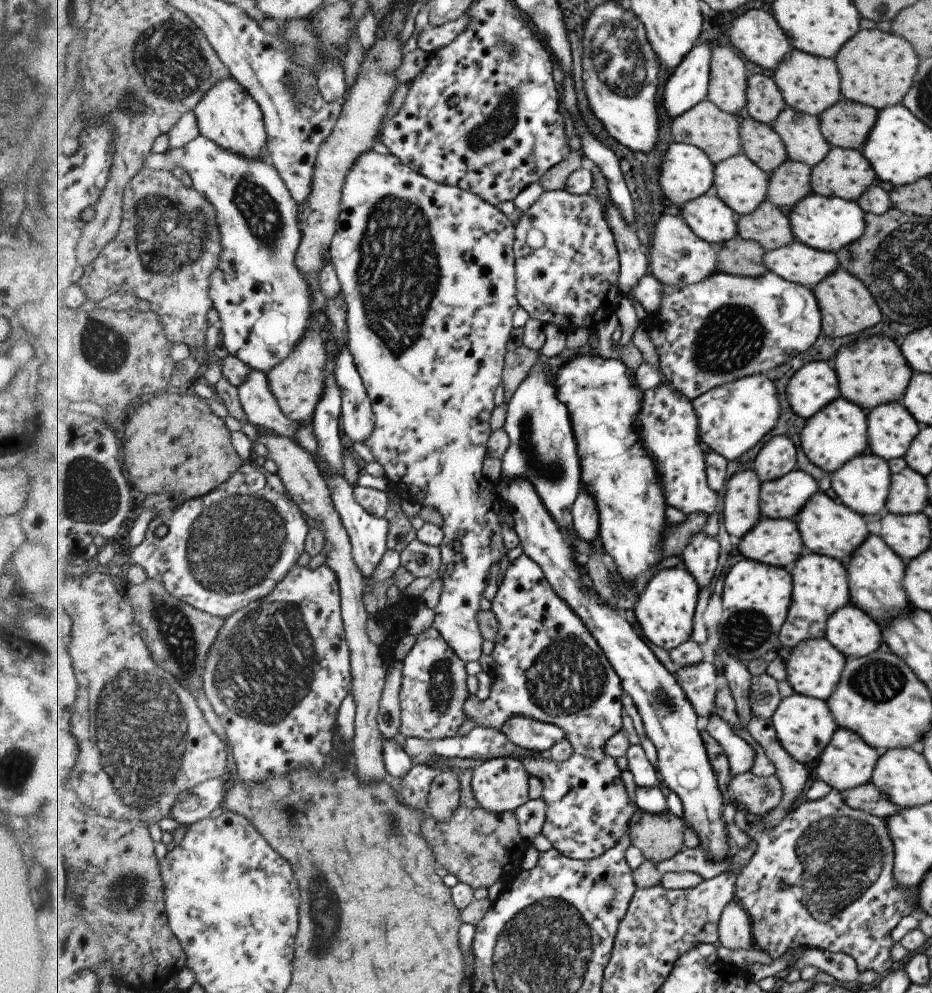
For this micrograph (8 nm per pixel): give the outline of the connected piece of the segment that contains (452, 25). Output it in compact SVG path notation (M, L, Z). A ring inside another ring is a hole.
M463 15L459 20L449 21L447 24L425 28L417 39L417 46L429 54L435 54L438 50L449 46L462 32L467 29L470 16Z

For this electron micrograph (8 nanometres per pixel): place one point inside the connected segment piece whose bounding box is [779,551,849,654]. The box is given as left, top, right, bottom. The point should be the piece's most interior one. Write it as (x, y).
(820, 584)

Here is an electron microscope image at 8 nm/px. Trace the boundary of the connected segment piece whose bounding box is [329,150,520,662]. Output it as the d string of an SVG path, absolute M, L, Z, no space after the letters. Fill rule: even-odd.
M374 151L362 154L358 163L351 169L342 196L342 211L338 222L338 231L335 233L330 246L333 267L339 279L341 291L344 292L348 304L346 322L348 348L362 373L366 389L373 401L376 414L375 432L366 440L373 457L385 470L385 478L394 492L401 492L403 496L411 496L411 490L423 490L425 506L433 506L443 515L445 540L440 546L442 550L442 567L438 577L443 583L439 602L435 607L433 624L442 632L443 638L451 648L465 661L477 662L481 658L483 635L479 628L478 616L481 614L483 592L489 582L489 570L495 562L503 558L509 550L503 542L501 520L499 512L504 508L497 484L489 482L483 476L483 462L488 456L489 436L491 436L491 414L495 410L495 390L503 382L503 366L507 356L507 342L513 332L513 314L520 306L516 280L516 254L514 242L516 239L516 224L509 220L494 204L483 200L474 192L463 190L460 186L438 183L412 169L398 156L383 155Z

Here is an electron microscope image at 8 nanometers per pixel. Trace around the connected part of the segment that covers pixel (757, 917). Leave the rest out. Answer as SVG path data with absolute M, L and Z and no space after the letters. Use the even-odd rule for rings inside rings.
M831 789L825 797L811 801L802 802L797 808L791 812L780 822L776 827L765 827L761 822L757 825L752 825L747 830L747 833L753 840L757 841L757 852L753 860L744 867L738 875L736 882L736 896L739 903L745 908L749 916L751 916L752 925L754 928L755 946L761 950L765 950L773 960L780 959L788 951L798 947L806 947L809 949L819 949L832 953L845 953L853 958L858 972L865 970L873 970L875 974L883 974L887 972L891 966L892 958L889 954L890 948L894 943L890 937L890 932L898 924L898 920L911 914L914 906L905 903L905 896L899 887L896 887L892 875L892 860L893 847L890 836L887 832L886 821L866 812L861 812L847 806L843 802L842 793L838 790Z

